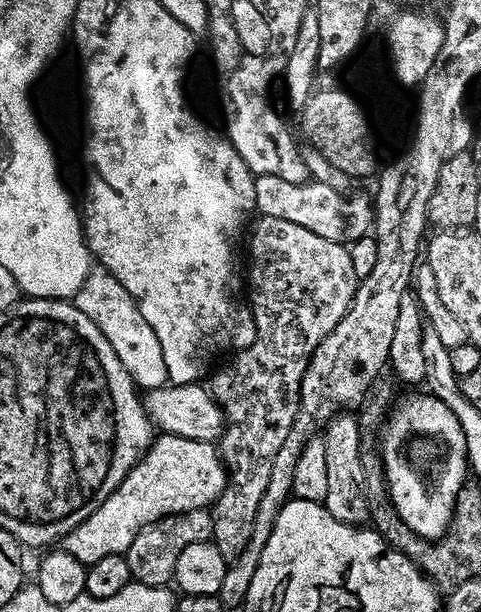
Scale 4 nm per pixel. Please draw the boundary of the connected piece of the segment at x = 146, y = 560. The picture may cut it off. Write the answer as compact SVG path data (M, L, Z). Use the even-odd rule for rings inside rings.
M197 508L165 516L163 520L157 520L144 526L144 530L140 530L136 538L132 538L132 546L128 546L128 550L124 553L131 577L137 583L147 584L153 588L169 585L174 571L177 568L179 571L180 561L185 557L186 551L196 542L207 542L213 537L210 514L210 508Z

